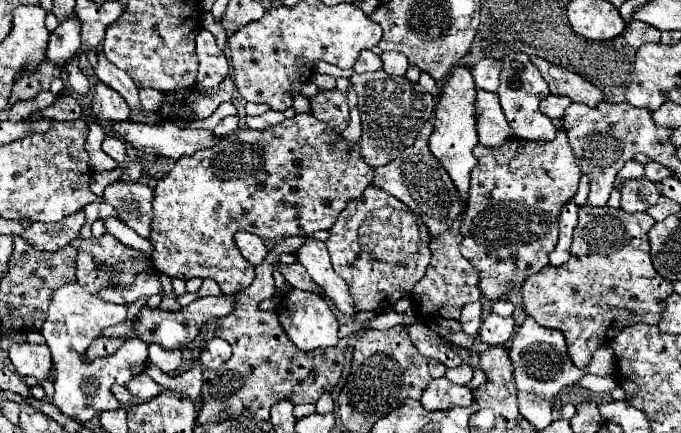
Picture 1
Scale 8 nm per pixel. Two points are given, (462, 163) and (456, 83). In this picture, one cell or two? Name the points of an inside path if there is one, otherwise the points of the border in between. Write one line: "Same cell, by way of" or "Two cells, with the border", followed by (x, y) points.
Same cell, by way of (458, 142)

